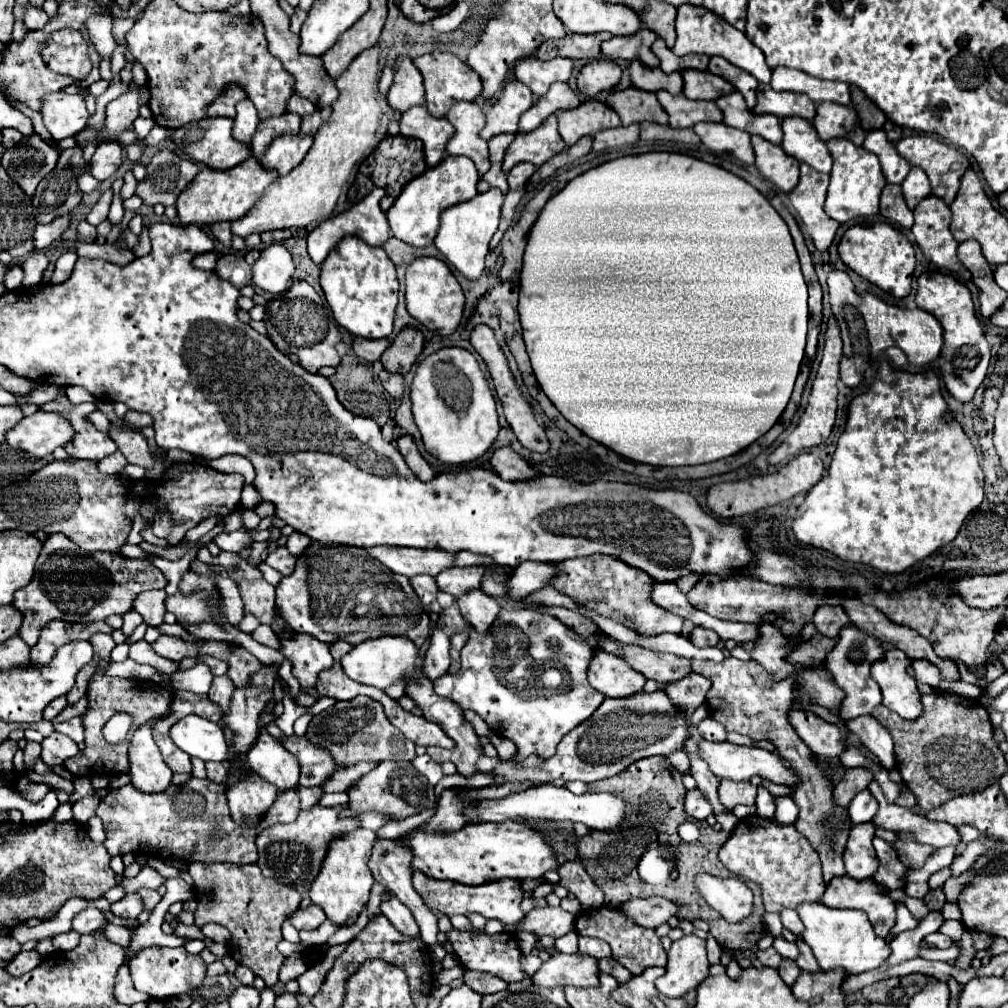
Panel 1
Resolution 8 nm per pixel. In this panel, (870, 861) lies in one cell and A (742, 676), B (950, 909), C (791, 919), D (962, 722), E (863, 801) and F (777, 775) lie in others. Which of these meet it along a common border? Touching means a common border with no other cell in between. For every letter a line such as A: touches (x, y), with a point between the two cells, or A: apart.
A: touches (845, 848)
B: apart
C: apart
D: apart
E: touches (862, 822)
F: apart

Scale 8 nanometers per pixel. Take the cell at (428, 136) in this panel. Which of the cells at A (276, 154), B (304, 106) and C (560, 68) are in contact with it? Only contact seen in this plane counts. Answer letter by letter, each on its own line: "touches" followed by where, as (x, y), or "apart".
A: apart
B: apart
C: apart

